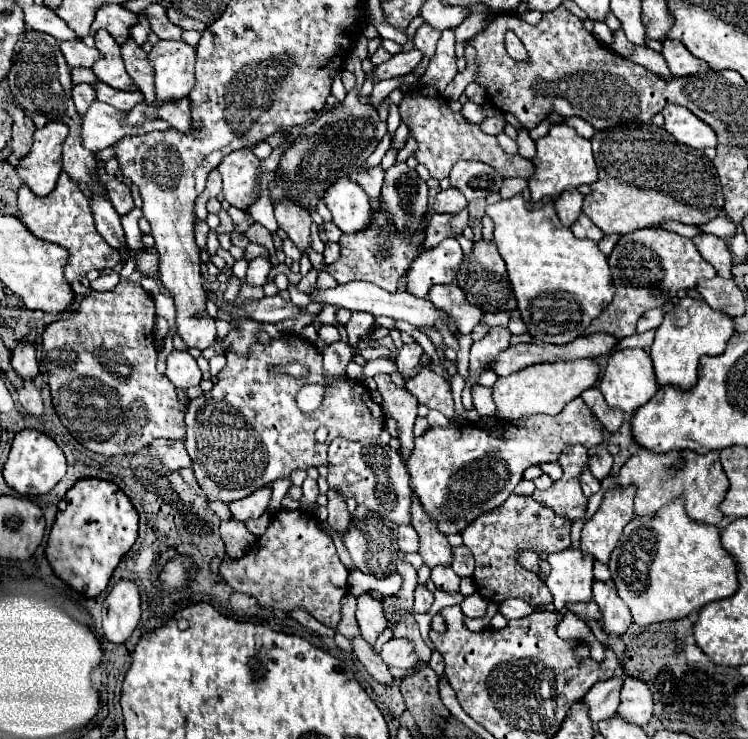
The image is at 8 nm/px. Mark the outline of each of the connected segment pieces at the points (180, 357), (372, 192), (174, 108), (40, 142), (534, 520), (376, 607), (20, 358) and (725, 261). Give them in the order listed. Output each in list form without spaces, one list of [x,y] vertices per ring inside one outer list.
[[[172,351],[166,361],[166,377],[174,383],[176,389],[198,387],[202,381],[202,371],[198,369],[194,357],[186,351]]]
[[[372,167],[368,171],[358,171],[358,185],[368,193],[368,197],[372,201],[380,199],[380,191],[382,191],[382,183],[384,183],[384,171],[382,167]]]
[[[180,99],[178,105],[172,103],[172,105],[162,105],[158,109],[158,117],[168,121],[170,127],[178,129],[180,133],[192,133],[196,131],[196,123],[192,119],[192,105],[188,103],[190,99]]]
[[[50,121],[34,131],[34,145],[30,153],[18,161],[18,177],[38,197],[46,197],[54,187],[62,171],[62,143],[68,135],[68,127],[58,121]]]
[[[510,495],[500,507],[480,515],[480,519],[474,519],[474,523],[470,523],[464,529],[462,539],[476,559],[476,569],[472,575],[476,591],[484,595],[488,601],[500,603],[508,597],[524,599],[530,605],[552,601],[552,595],[544,581],[538,575],[522,569],[514,561],[514,551],[518,549],[534,549],[538,553],[558,553],[570,547],[570,523],[556,517],[548,507],[538,505],[532,497]]]
[[[360,595],[358,597],[358,609],[356,609],[356,619],[362,631],[362,637],[368,641],[368,645],[374,645],[376,639],[382,635],[386,629],[386,619],[382,613],[382,603],[368,597]]]
[[[18,345],[16,351],[12,351],[12,367],[22,379],[34,379],[38,375],[38,361],[34,347]]]
[[[702,233],[702,235],[692,237],[692,243],[700,251],[700,255],[718,271],[720,277],[724,277],[724,279],[732,277],[732,273],[730,273],[730,269],[732,269],[732,253],[730,253],[726,241],[722,241],[716,235]]]

